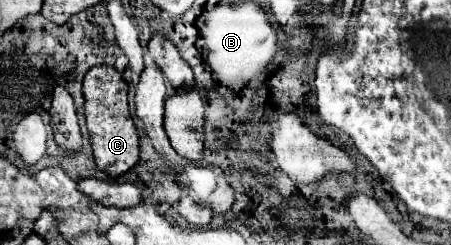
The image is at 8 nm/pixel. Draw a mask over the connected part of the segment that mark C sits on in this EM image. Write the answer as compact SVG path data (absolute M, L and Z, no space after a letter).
M95 66L85 74L83 80L85 118L93 144L93 156L97 166L113 178L125 174L139 162L139 134L129 114L127 90L127 82L113 66Z

